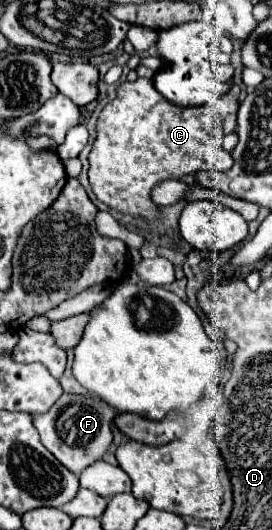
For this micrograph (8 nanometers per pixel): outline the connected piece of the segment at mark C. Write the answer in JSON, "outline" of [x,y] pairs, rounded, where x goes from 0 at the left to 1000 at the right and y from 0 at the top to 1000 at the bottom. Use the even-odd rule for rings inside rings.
{"outline":[[[500,149],[493,157],[449,153],[419,191],[404,191],[360,221],[360,258],[331,285],[331,349],[360,379],[397,391],[515,409],[529,417],[581,417],[581,387],[559,379],[559,357],[618,338],[669,338],[691,326],[721,323],[838,323],[853,315],[853,292],[816,281],[809,255],[779,255],[801,240],[809,213],[772,198],[735,202],[654,202],[618,194],[574,168],[551,149]]]}

